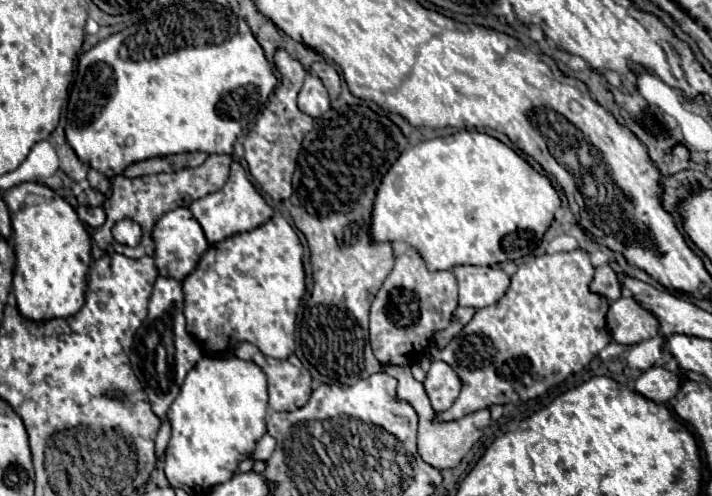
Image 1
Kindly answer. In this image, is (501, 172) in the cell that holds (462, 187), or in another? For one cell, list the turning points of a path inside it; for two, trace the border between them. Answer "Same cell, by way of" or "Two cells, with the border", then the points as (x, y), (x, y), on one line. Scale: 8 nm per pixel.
Same cell, by way of (481, 171)

